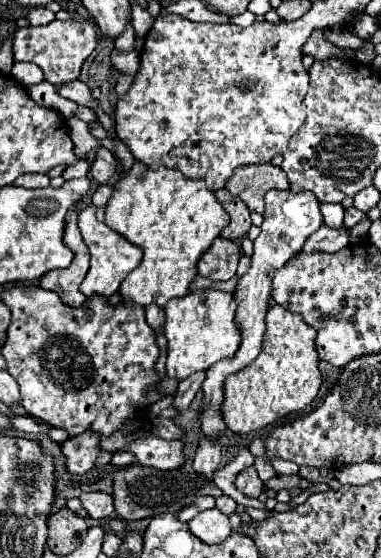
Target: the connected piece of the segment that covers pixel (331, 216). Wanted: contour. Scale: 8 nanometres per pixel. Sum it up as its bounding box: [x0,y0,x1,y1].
[321,204,343,228]

